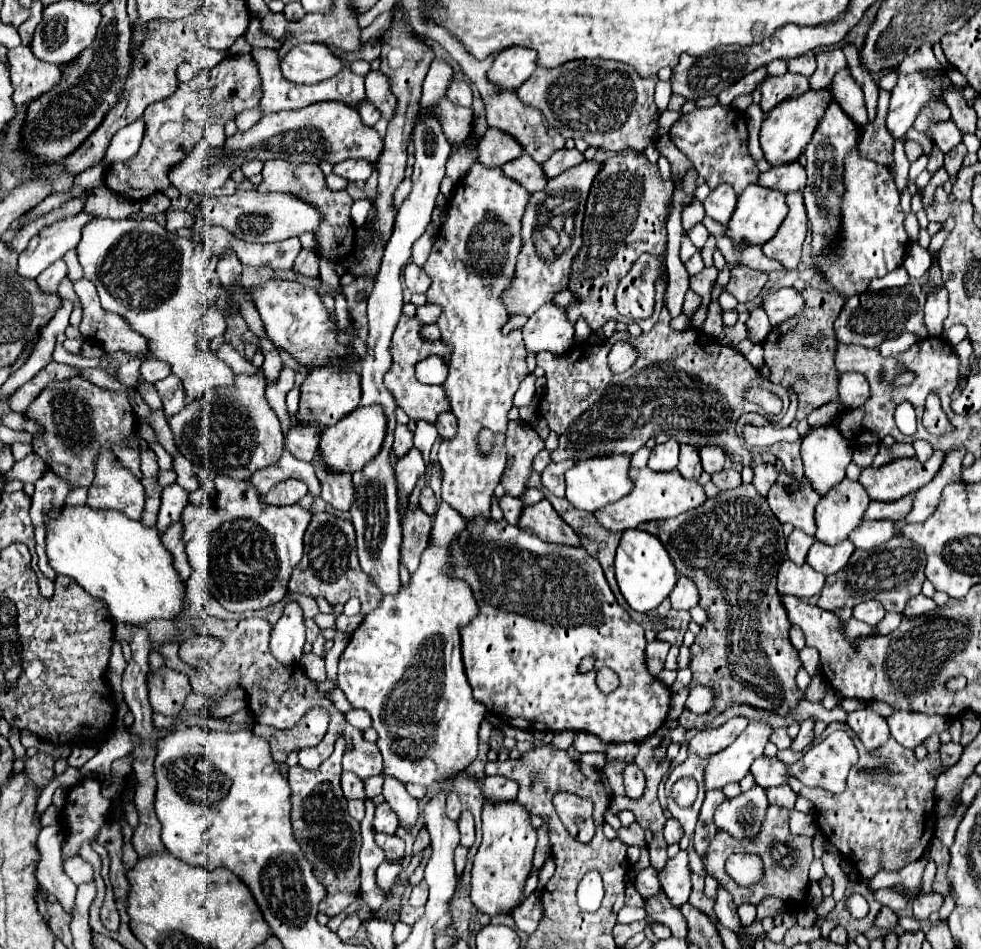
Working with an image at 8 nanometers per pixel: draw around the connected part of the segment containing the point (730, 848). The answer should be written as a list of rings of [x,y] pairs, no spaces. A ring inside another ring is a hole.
[[[772,833],[770,837],[762,837],[756,841],[724,841],[726,849],[710,849],[708,857],[706,857],[706,871],[708,875],[716,877],[734,897],[736,905],[742,903],[752,903],[758,905],[762,899],[766,897],[776,897],[782,899],[786,905],[796,907],[800,903],[806,903],[806,891],[808,891],[808,867],[812,863],[812,839],[810,837],[802,837],[802,835],[792,835],[792,833]],[[740,851],[740,853],[752,853],[762,857],[764,861],[764,879],[762,883],[754,885],[754,887],[740,887],[738,883],[734,883],[734,879],[724,871],[724,863],[730,857],[730,853]]]

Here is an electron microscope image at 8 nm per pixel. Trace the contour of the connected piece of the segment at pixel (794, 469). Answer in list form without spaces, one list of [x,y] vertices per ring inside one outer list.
[[[800,437],[796,442],[789,443],[786,441],[780,441],[768,447],[768,451],[773,455],[776,455],[782,463],[784,463],[784,469],[790,477],[796,479],[797,484],[800,484],[801,478],[804,475],[803,464],[800,456],[800,445],[803,437]]]

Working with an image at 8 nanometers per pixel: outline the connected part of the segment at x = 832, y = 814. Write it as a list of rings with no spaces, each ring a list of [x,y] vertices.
[[[830,724],[821,736],[801,752],[793,752],[790,748],[778,751],[777,757],[786,765],[799,760],[803,753],[817,744],[834,729],[846,729],[860,753],[858,763],[850,769],[846,779],[846,789],[840,795],[832,795],[818,787],[796,787],[793,790],[808,797],[816,805],[816,821],[826,839],[854,863],[860,879],[870,881],[880,869],[900,871],[906,863],[920,859],[934,837],[934,785],[936,777],[946,769],[942,767],[940,753],[928,753],[922,761],[914,757],[912,749],[904,749],[896,743],[894,737],[882,749],[868,751],[860,743],[860,739],[844,725]]]

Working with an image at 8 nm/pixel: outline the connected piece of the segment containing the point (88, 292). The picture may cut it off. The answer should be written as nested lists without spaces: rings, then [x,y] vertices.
[[[76,281],[74,291],[84,305],[80,333],[84,333],[86,339],[90,339],[90,333],[96,333],[96,345],[100,345],[104,353],[124,351],[132,357],[148,357],[146,339],[132,331],[120,315],[108,313],[100,307],[96,287],[90,281]]]

